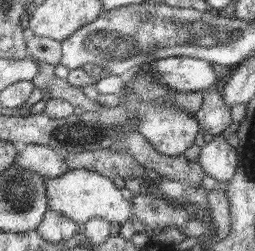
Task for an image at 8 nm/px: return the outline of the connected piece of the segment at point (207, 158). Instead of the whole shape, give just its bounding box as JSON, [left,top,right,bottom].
[198,134,238,182]

